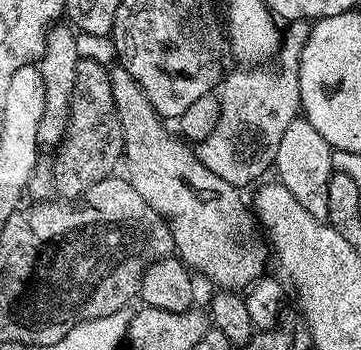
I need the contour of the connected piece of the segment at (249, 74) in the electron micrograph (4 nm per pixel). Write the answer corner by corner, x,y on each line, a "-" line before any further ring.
308,21
291,22
284,27
281,49
278,50
275,59
277,67
273,67
273,64
257,64
252,68
241,68
245,70
233,70
230,74
228,71
224,75
219,87
221,100
219,124
215,124
215,132
211,132
211,136
207,136
202,142
196,143
195,153
197,159
204,166
211,168
211,172
215,172
215,176
227,180
227,184
245,188
248,182
254,181
253,183
256,183
268,175
265,174
268,170
270,173
274,169
279,152
279,140
283,140
283,132
287,132
287,124
291,124
291,120
299,117
301,110
297,62
301,58
303,44
307,44
310,29
311,26

